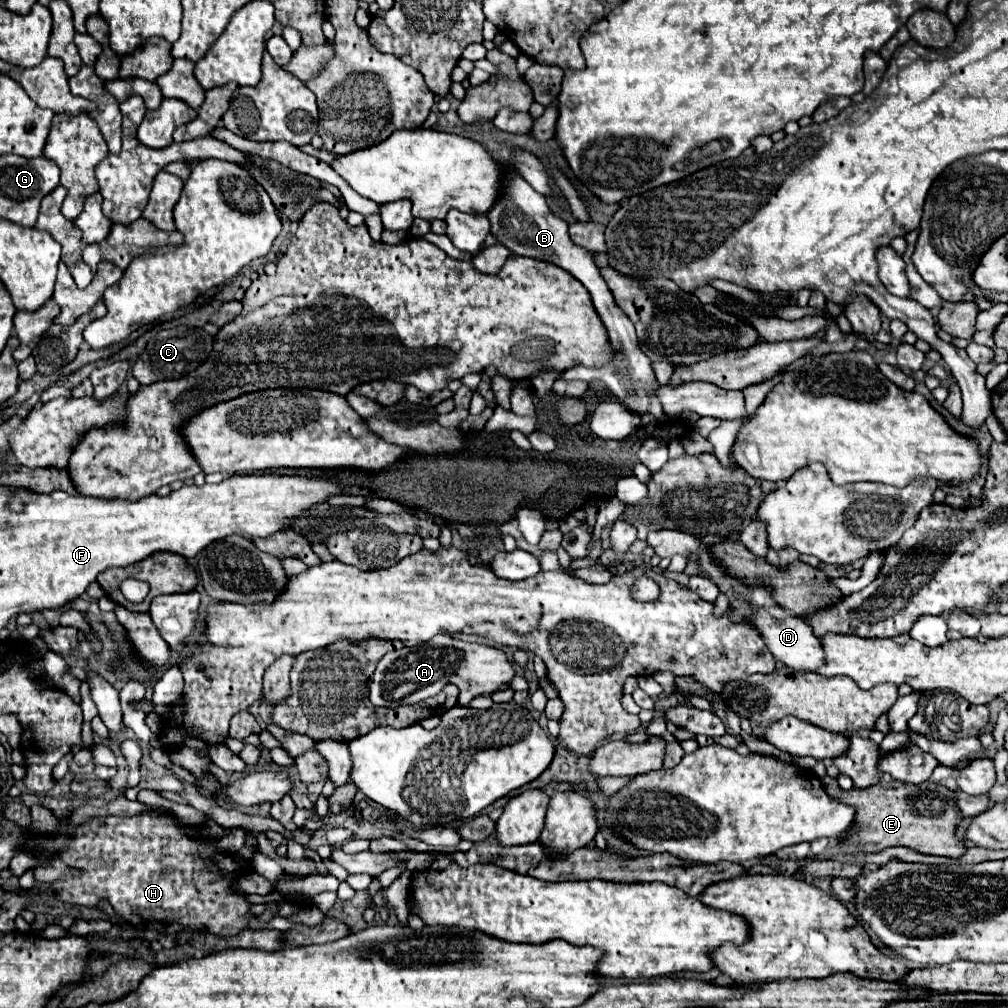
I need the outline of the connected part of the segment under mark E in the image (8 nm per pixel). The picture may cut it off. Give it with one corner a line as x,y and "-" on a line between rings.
830,775
822,777
820,781
828,795
856,809
854,825
842,839
844,845
872,849
872,853
880,853
888,847
902,845
924,855
940,855
940,857
954,857
954,859
958,859
966,851
964,839
956,831
962,817
960,813
956,813
956,805
952,801
954,793
942,785
940,787
936,783
908,785
896,779
884,779
872,785
870,789
842,791
836,779

